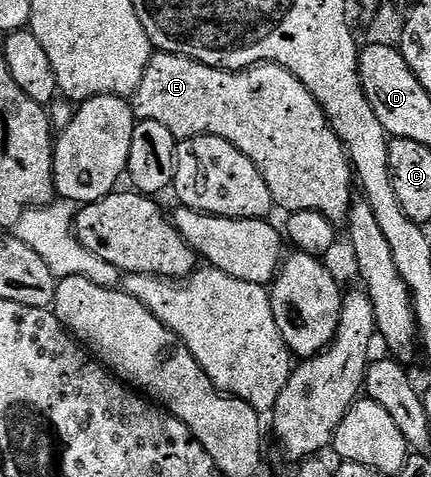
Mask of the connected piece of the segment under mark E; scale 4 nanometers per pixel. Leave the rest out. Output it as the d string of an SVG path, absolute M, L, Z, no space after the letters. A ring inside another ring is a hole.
M156 52L145 67L141 87L137 87L133 98L133 108L138 120L162 123L177 139L216 137L233 143L241 155L253 159L253 167L261 171L261 179L265 179L265 187L269 187L272 202L283 211L321 211L321 215L333 222L346 222L353 200L351 162L317 99L313 99L310 91L288 69L265 64L230 73L228 69L214 69L181 55Z

